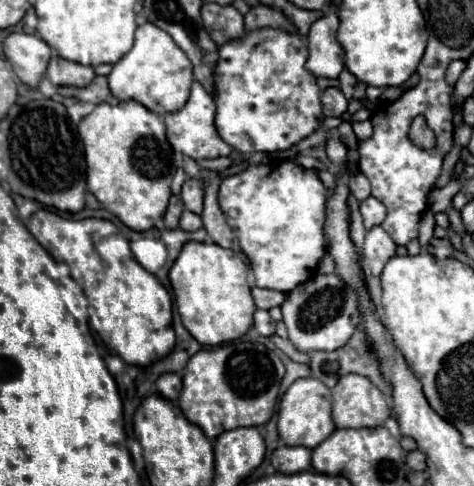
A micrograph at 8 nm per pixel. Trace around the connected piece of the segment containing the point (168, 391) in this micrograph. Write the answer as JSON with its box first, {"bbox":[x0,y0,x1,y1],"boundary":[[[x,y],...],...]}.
{"bbox":[156,373,182,401],"boundary":[[[176,373],[162,375],[156,381],[156,391],[158,391],[158,395],[162,395],[168,401],[176,401],[178,393],[182,391],[182,379],[180,379],[180,375],[176,375]]]}

